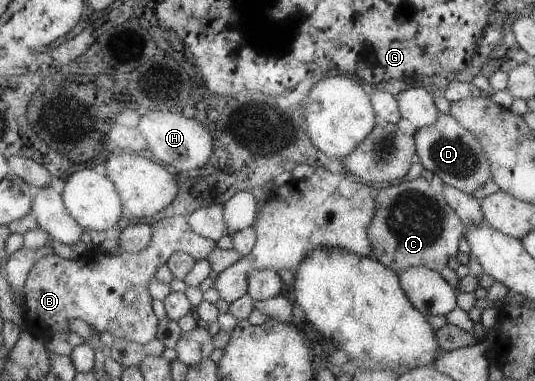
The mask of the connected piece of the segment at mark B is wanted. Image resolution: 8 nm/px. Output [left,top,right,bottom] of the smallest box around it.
[24,216,216,345]

